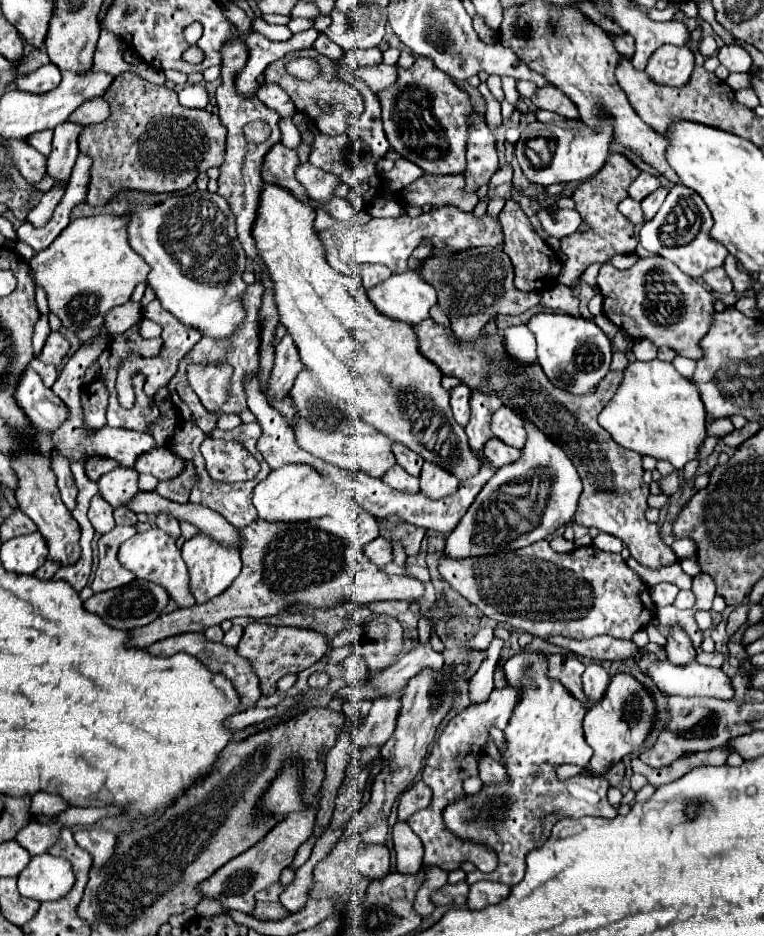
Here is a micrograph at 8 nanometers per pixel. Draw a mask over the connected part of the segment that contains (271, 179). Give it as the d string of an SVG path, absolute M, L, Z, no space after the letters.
M284 144L274 146L266 158L264 158L264 166L262 166L262 178L268 184L276 184L280 188L286 188L288 192L296 194L296 198L304 204L310 204L308 192L306 188L298 182L296 178L296 168L298 168L300 160L296 156L296 150L286 148Z

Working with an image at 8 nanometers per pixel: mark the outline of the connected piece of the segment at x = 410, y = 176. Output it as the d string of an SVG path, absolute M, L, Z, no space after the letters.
M398 158L398 160L394 162L394 168L384 176L384 182L386 182L386 186L388 186L392 192L398 192L398 190L402 190L404 186L412 184L414 180L418 180L422 174L424 174L424 172L422 172L416 164L408 162L406 158Z

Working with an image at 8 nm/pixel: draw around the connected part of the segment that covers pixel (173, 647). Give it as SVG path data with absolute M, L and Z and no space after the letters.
M178 634L178 636L172 636L172 638L166 638L166 640L160 640L152 646L148 646L148 652L150 654L162 654L162 656L172 656L176 652L188 652L192 656L196 656L200 662L204 662L212 672L220 672L224 674L232 684L234 688L238 690L240 694L240 700L242 700L242 710L248 710L258 698L260 698L260 684L258 684L258 678L256 674L252 672L252 664L248 662L248 658L240 658L236 648L230 648L230 646L224 646L220 642L210 642L204 638L204 634Z

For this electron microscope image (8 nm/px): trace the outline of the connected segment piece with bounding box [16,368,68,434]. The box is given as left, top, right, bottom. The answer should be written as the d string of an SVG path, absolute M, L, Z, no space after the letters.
M32 368L20 378L16 400L32 424L38 430L44 430L44 434L52 434L52 430L58 430L64 424L64 418L68 418L64 402L40 382L40 376Z

